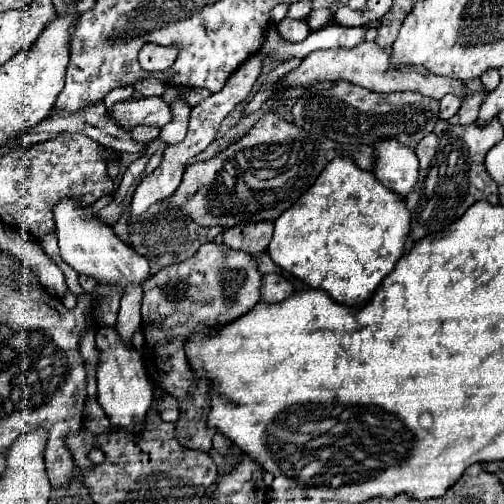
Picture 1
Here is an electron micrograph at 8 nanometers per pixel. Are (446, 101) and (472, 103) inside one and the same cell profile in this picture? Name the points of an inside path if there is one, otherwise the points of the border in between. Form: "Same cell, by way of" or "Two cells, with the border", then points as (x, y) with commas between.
Two cells, with the border (449, 121), (459, 111), (459, 108), (462, 104), (462, 99)

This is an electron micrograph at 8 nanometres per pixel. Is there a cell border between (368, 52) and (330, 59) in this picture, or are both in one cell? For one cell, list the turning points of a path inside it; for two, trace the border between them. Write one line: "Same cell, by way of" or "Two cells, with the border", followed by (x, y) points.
Same cell, by way of (366, 61), (342, 64)

